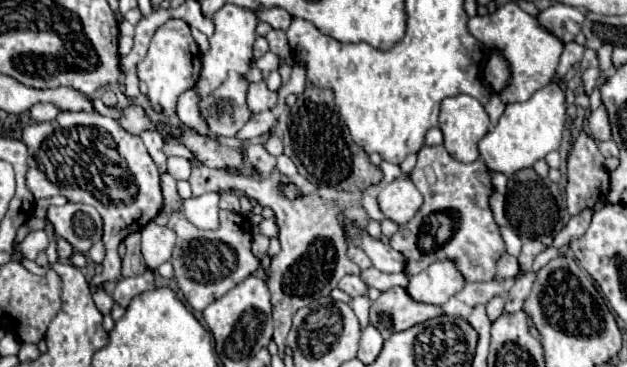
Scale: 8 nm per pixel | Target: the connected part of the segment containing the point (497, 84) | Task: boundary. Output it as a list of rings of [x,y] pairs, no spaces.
[[[491,52],[489,58],[487,58],[483,74],[485,74],[485,80],[491,84],[491,88],[495,92],[503,90],[507,80],[509,80],[509,68],[507,68],[505,58],[499,52]]]

